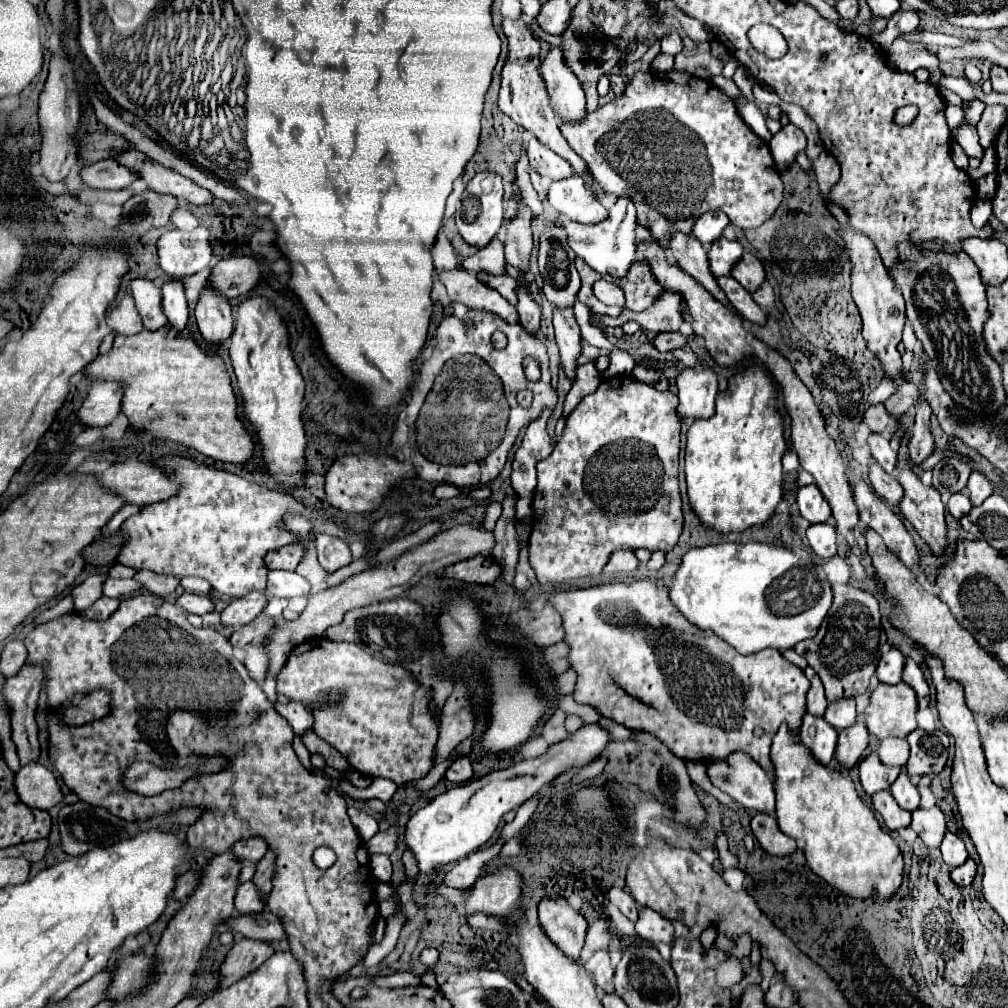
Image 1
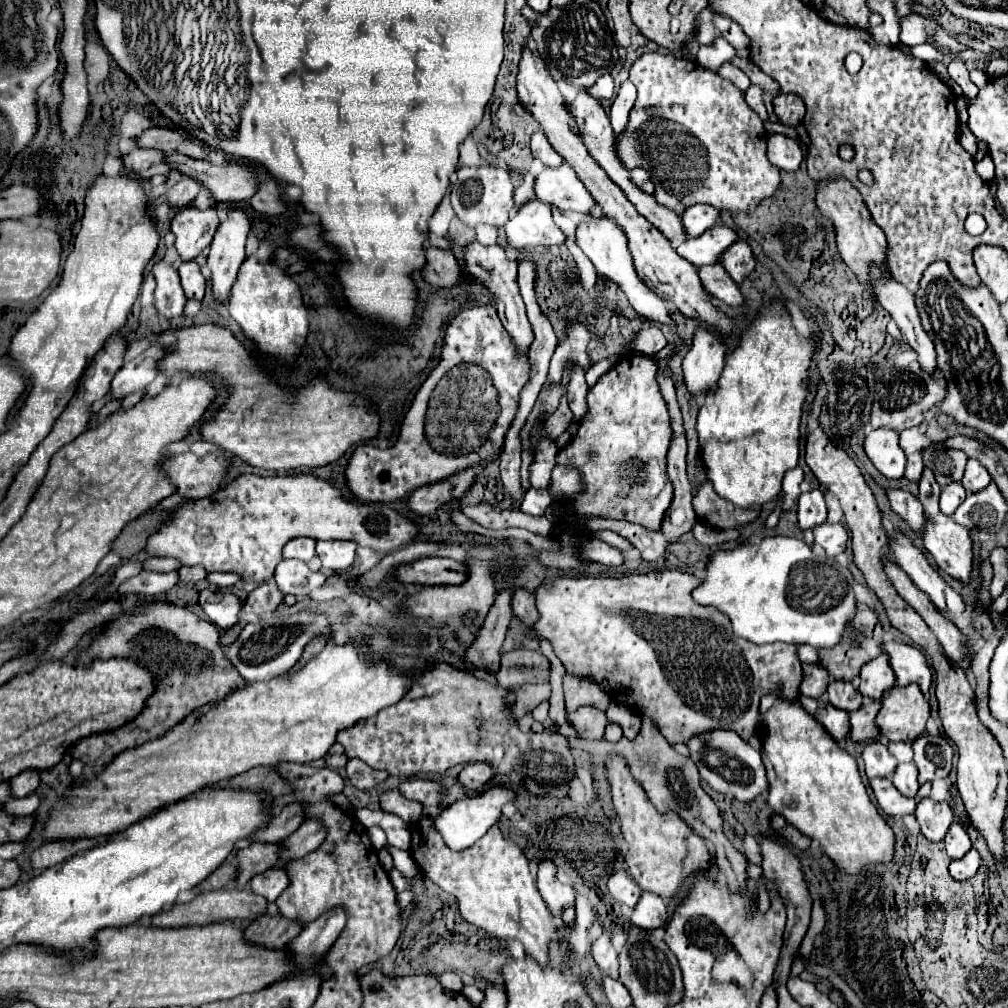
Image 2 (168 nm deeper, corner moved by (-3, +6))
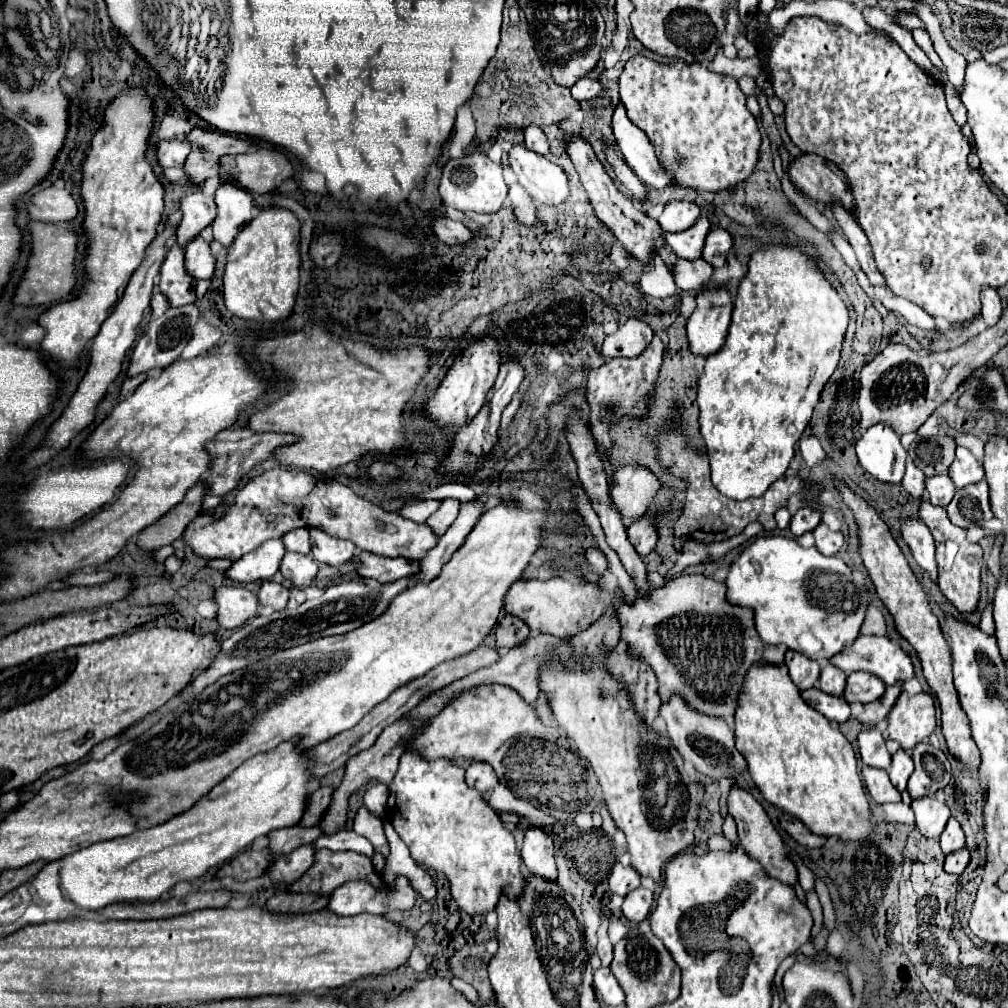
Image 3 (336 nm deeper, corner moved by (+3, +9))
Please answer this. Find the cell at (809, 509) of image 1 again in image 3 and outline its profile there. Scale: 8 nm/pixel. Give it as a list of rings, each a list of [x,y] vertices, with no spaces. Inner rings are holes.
[[[803,507],[803,509],[799,509],[799,511],[791,517],[789,529],[791,529],[791,533],[793,533],[795,537],[799,537],[799,535],[803,535],[803,533],[807,533],[807,531],[813,531],[819,523],[821,523],[821,513]]]

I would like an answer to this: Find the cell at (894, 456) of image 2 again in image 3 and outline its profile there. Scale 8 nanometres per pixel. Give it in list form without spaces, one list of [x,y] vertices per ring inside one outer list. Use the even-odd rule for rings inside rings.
[[[883,423],[869,427],[855,443],[859,463],[875,479],[885,483],[901,483],[905,473],[905,449],[899,435]]]

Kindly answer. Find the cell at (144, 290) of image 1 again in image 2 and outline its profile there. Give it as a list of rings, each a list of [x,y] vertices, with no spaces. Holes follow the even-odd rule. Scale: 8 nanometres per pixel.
[[[157,262],[151,268],[155,276],[155,308],[165,318],[177,318],[183,314],[187,298],[183,296],[183,288],[179,286],[177,270],[167,262]]]

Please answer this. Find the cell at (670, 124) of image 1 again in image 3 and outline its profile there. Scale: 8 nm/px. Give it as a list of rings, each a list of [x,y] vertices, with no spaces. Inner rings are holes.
[[[635,55],[625,63],[619,79],[619,94],[627,116],[645,131],[655,147],[661,167],[677,181],[677,185],[719,191],[745,181],[745,177],[753,173],[759,157],[761,133],[755,117],[745,105],[745,93],[739,89],[737,79],[721,77],[699,63],[657,63],[643,55]]]

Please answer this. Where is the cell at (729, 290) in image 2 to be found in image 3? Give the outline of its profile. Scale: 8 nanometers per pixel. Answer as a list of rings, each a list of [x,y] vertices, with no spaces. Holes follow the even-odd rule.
[[[677,259],[675,267],[673,267],[675,285],[683,291],[701,289],[711,279],[711,275],[713,275],[713,267],[709,263],[705,263],[703,259],[695,259],[695,261]]]

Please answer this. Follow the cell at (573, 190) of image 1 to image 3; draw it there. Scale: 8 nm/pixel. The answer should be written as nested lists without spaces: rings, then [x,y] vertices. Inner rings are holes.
[[[513,145],[509,151],[509,165],[537,205],[559,205],[567,199],[567,175],[547,157],[523,145]]]

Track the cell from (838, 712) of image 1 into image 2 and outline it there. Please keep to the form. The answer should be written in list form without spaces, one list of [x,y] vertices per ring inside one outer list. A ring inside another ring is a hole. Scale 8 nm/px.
[[[831,680],[827,688],[827,698],[835,708],[841,708],[845,712],[853,712],[861,706],[861,694],[853,688],[851,682],[837,682]]]

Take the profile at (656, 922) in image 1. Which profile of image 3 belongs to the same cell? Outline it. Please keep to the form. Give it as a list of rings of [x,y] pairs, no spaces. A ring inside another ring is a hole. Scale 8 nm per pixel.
[[[639,887],[635,889],[633,893],[629,893],[621,905],[623,909],[623,915],[633,921],[633,923],[639,923],[643,919],[647,919],[649,911],[651,911],[651,903],[653,903],[653,893],[645,887]]]

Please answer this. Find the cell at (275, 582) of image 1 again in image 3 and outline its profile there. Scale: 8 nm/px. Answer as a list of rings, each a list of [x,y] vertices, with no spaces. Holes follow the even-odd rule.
[[[285,553],[283,563],[281,563],[281,573],[291,579],[297,587],[311,585],[315,575],[317,575],[317,561],[311,555],[301,555],[301,553]]]

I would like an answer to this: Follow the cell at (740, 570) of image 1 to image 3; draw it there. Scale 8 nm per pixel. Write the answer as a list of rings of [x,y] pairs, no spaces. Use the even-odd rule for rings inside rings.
[[[781,535],[757,537],[747,545],[733,561],[725,585],[729,603],[755,609],[755,625],[765,643],[783,643],[815,661],[829,661],[859,637],[869,605],[869,593],[861,593],[859,589],[855,589],[855,593],[847,591],[847,587],[853,587],[853,571],[839,557],[825,557],[815,547],[801,547],[795,539]]]

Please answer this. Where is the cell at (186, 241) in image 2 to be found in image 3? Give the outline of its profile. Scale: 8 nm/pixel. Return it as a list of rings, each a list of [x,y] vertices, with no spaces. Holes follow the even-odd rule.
[[[201,191],[187,193],[181,199],[181,209],[183,209],[183,221],[177,229],[177,241],[183,247],[187,241],[195,239],[211,221],[215,219],[217,207],[213,197],[203,195]]]

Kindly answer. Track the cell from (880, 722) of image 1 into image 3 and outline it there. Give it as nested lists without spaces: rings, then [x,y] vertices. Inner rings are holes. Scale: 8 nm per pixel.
[[[903,691],[889,713],[889,739],[899,741],[905,751],[911,751],[919,741],[927,741],[933,731],[935,731],[935,703],[931,693],[923,691],[923,693],[911,695]]]

